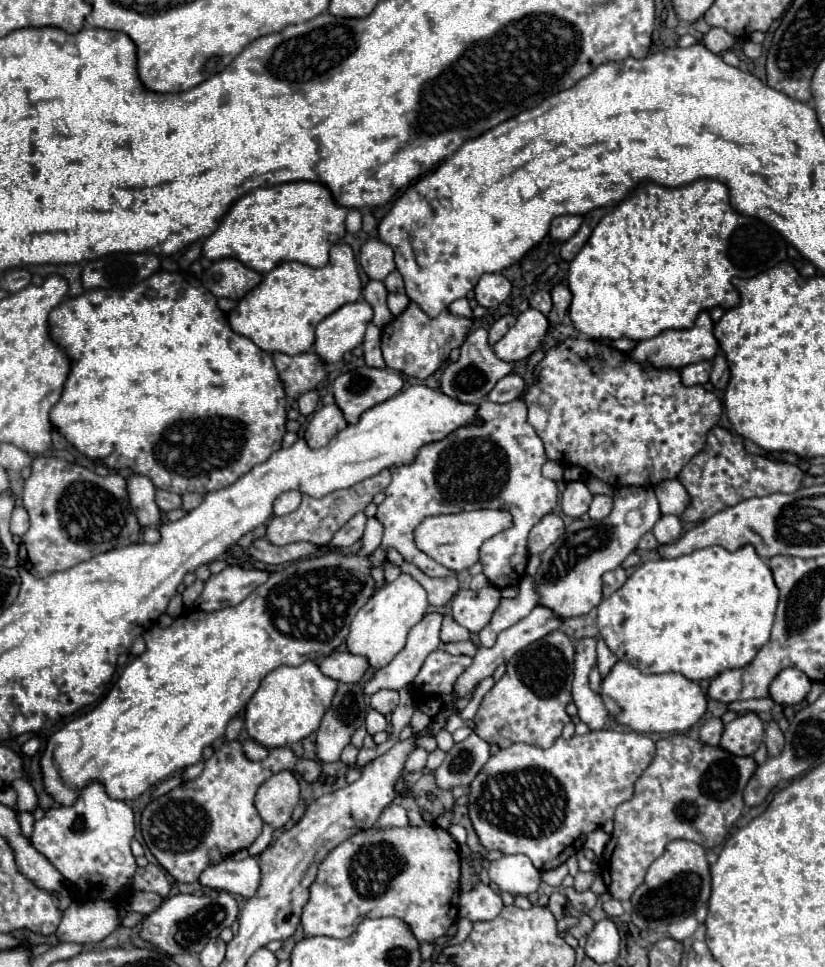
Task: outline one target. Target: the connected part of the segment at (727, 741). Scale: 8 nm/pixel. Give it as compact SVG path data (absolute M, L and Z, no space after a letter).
M744 713L726 725L720 745L734 755L752 755L758 749L756 733L758 733L758 747L760 747L764 739L764 723L756 713Z

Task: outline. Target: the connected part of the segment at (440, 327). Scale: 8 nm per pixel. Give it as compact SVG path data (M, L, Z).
M410 303L404 313L394 317L382 329L382 355L386 367L406 373L410 377L426 379L434 371L438 371L442 363L448 361L448 355L454 347L460 347L464 343L470 325L472 325L470 319L456 317L450 311L442 311L436 319L430 319L416 303Z

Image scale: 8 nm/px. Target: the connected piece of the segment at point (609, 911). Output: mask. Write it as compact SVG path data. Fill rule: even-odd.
M616 899L604 901L604 903L602 903L602 909L604 909L604 913L606 913L608 917L618 917L618 915L624 913L624 905L622 905L620 901L616 901Z

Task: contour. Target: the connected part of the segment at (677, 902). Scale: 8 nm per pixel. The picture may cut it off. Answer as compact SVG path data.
M670 841L666 851L648 867L644 883L634 891L632 903L632 923L640 929L656 929L676 923L694 913L698 903L706 903L710 897L710 869L706 861L706 851L692 841Z

